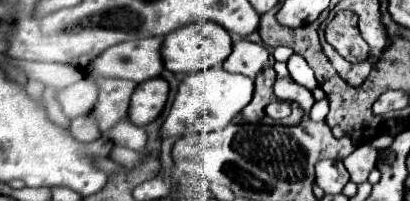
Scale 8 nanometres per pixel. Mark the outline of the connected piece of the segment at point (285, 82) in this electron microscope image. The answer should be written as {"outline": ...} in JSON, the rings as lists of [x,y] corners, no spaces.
{"outline":[[[278,79],[273,90],[279,100],[298,103],[304,109],[304,113],[310,113],[312,105],[315,103],[314,95],[292,79]]]}

